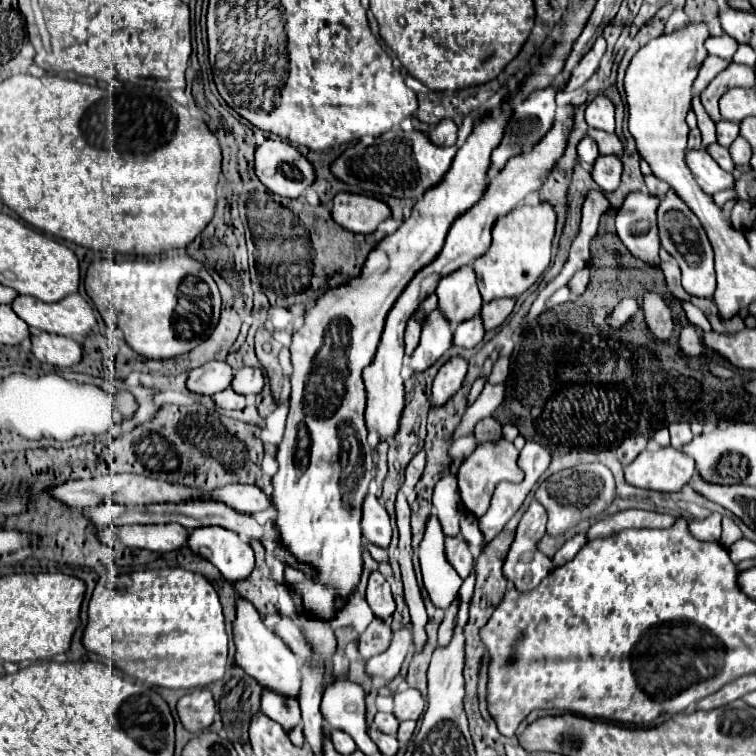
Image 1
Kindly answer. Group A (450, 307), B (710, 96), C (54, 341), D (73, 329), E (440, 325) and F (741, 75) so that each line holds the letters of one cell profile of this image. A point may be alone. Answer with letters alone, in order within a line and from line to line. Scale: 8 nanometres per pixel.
A
B F
C
D
E

